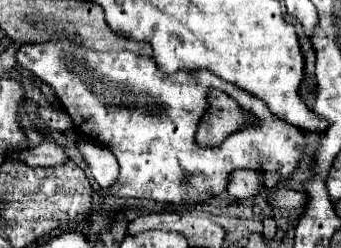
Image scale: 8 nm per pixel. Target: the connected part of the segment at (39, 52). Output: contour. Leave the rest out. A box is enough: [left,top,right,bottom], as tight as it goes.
[16,39,305,211]

